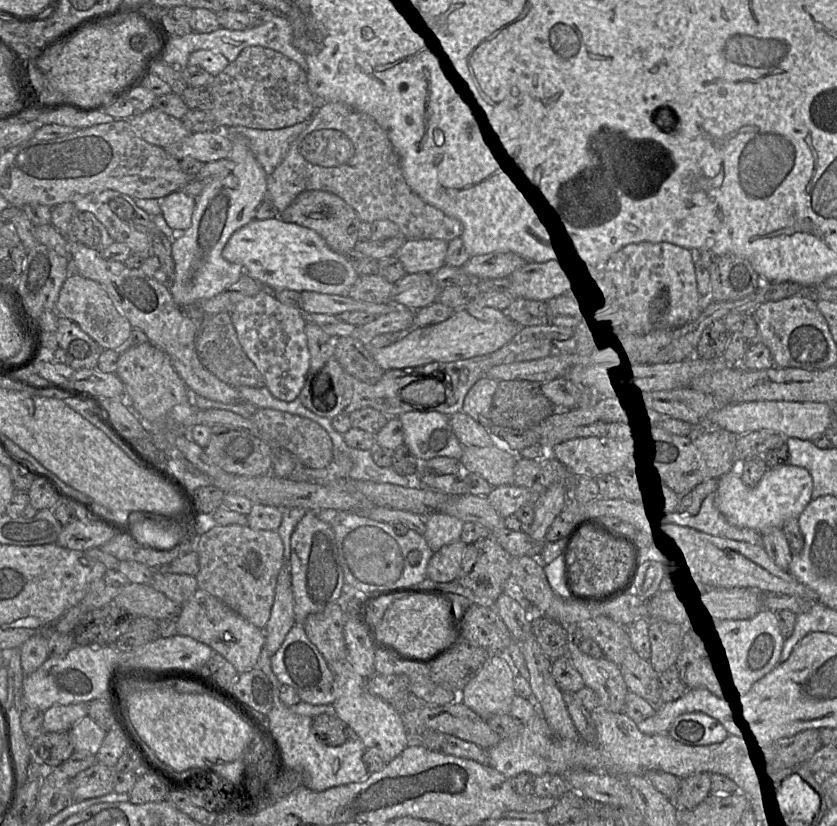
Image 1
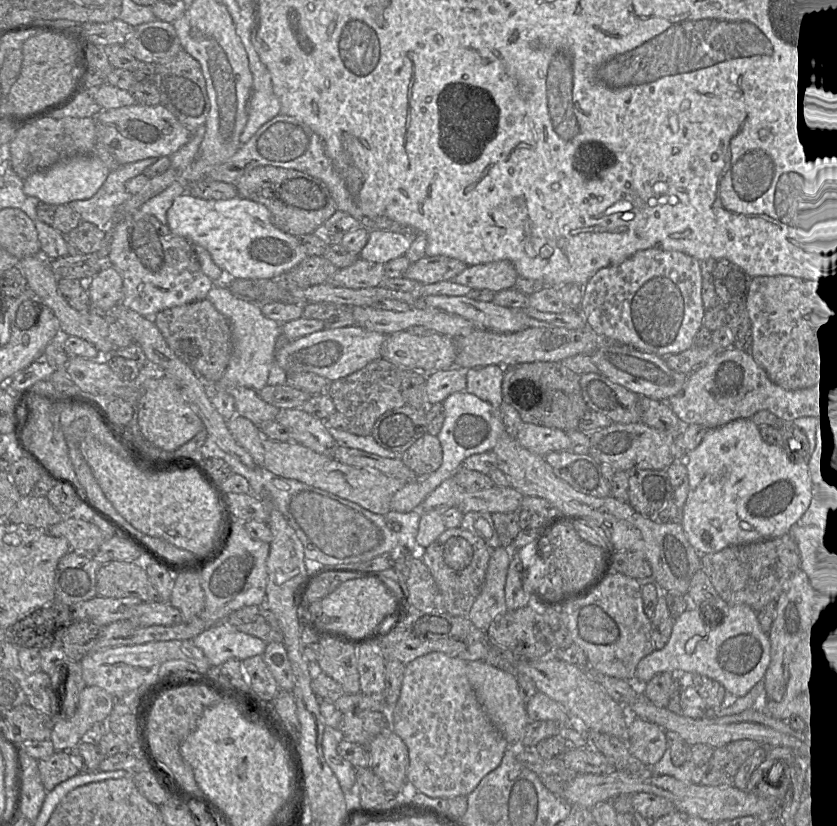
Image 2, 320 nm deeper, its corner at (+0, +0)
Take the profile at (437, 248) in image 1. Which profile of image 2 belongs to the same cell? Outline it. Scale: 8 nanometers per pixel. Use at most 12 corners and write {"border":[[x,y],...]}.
{"border":[[369,231],[359,257],[385,264],[404,256],[414,238]]}

